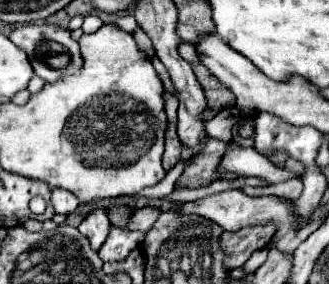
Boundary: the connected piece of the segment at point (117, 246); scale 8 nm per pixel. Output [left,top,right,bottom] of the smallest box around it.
[97,227,145,261]

